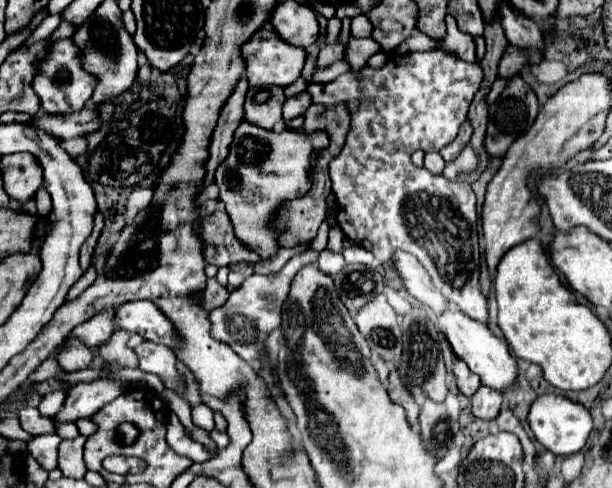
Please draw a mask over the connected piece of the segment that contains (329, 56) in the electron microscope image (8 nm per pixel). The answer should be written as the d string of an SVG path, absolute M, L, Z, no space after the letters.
M349 18L343 20L343 26L341 26L341 34L339 34L339 40L331 46L325 46L321 52L319 52L319 58L317 58L317 66L319 68L327 68L329 64L337 62L337 60L343 60L343 54L347 50L347 42L349 42L351 34L349 34Z

